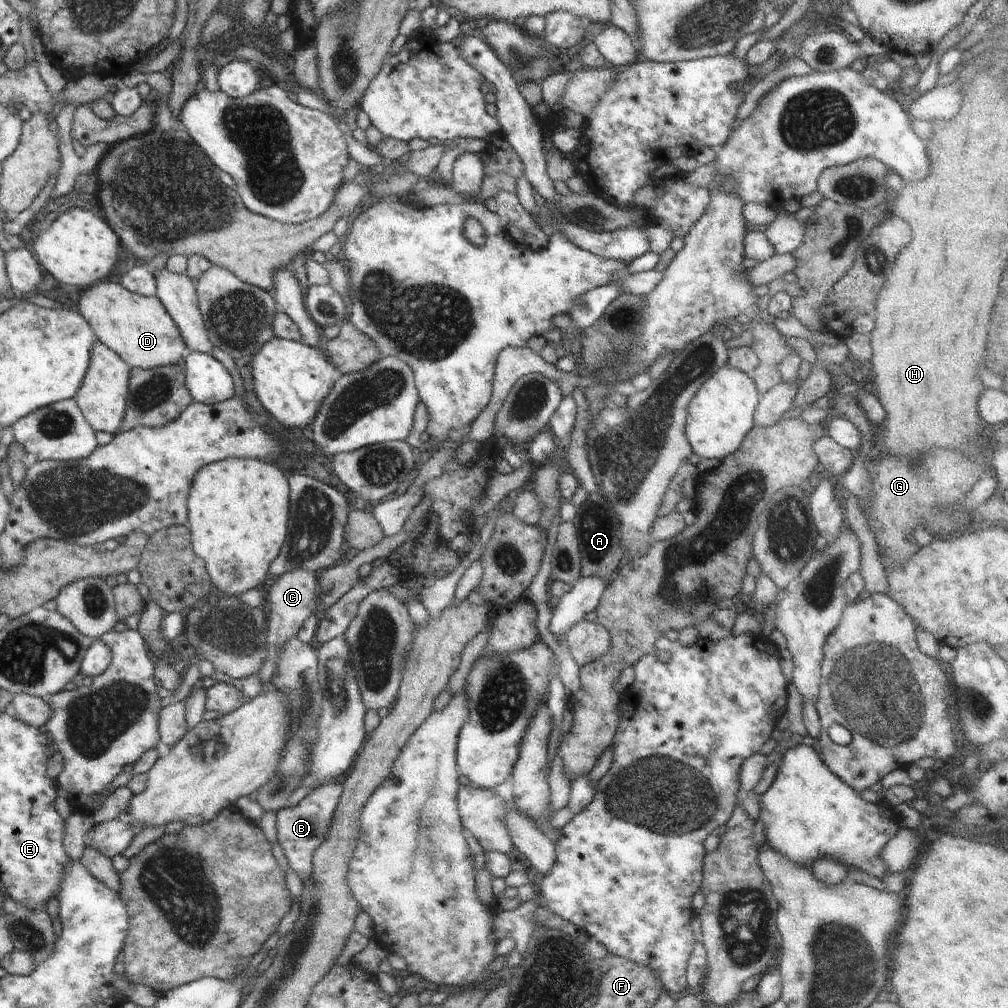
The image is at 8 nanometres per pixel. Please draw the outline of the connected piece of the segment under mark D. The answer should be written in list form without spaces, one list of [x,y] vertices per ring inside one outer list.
[[[104,281],[84,289],[79,304],[80,314],[94,328],[98,340],[117,352],[130,370],[176,364],[188,349],[181,332],[156,295],[144,296],[130,292],[122,283]]]

